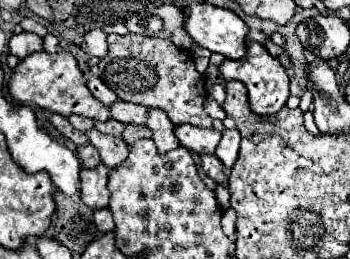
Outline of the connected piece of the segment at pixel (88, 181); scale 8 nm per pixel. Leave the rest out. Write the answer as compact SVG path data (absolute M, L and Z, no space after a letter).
M99 164L97 168L83 168L81 170L81 200L91 208L91 210L101 210L109 206L111 192L107 188L107 178L109 170Z

